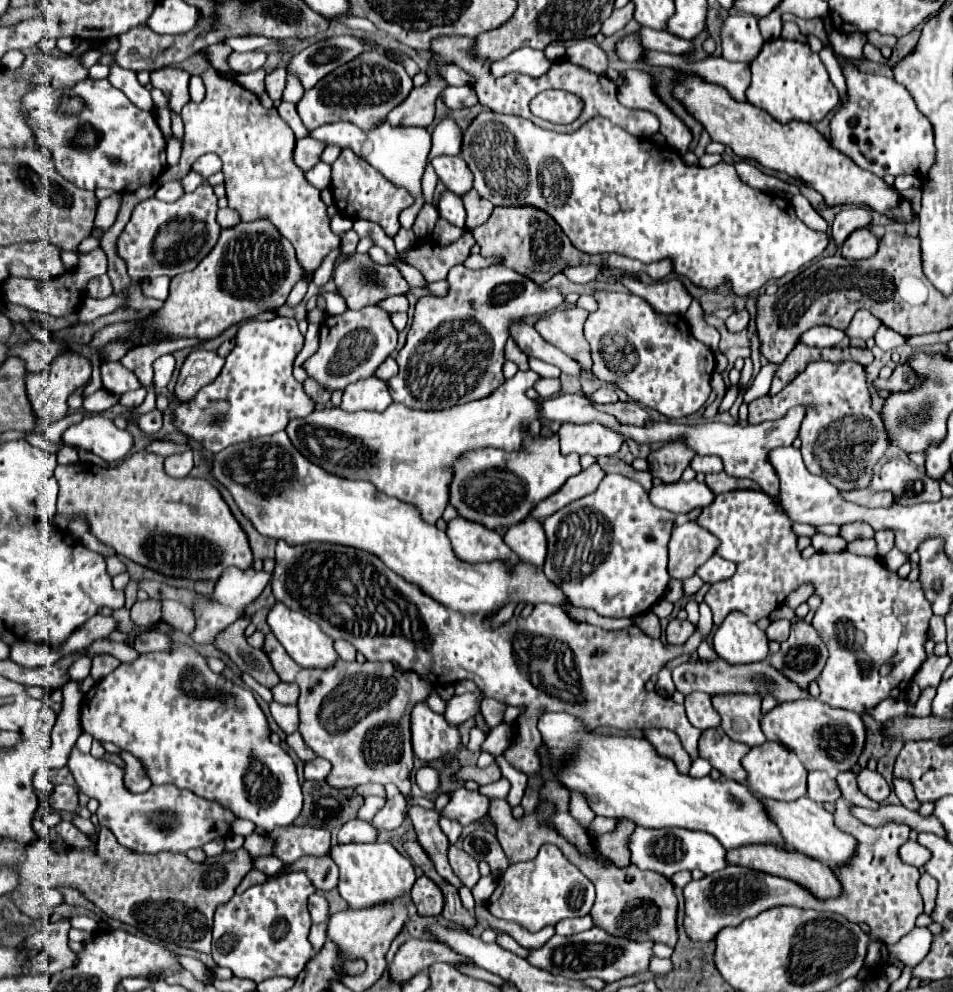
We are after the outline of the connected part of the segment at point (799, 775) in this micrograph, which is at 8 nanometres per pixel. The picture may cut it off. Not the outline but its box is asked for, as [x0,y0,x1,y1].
[743,742,807,802]

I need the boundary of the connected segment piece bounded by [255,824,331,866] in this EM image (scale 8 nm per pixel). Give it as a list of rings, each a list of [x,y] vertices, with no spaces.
[[[291,824],[287,828],[275,828],[275,832],[263,832],[259,828],[255,828],[255,832],[273,840],[273,856],[287,866],[301,856],[329,856],[331,832],[325,828]]]

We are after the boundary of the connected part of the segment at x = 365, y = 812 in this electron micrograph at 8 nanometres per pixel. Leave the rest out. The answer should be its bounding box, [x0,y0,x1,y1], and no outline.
[357,796,385,820]

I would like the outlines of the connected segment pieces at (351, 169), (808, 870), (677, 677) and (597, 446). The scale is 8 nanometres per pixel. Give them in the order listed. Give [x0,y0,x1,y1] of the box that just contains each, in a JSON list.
[[331,150,415,236],[725,844,841,898],[673,660,807,702],[559,424,625,456]]

